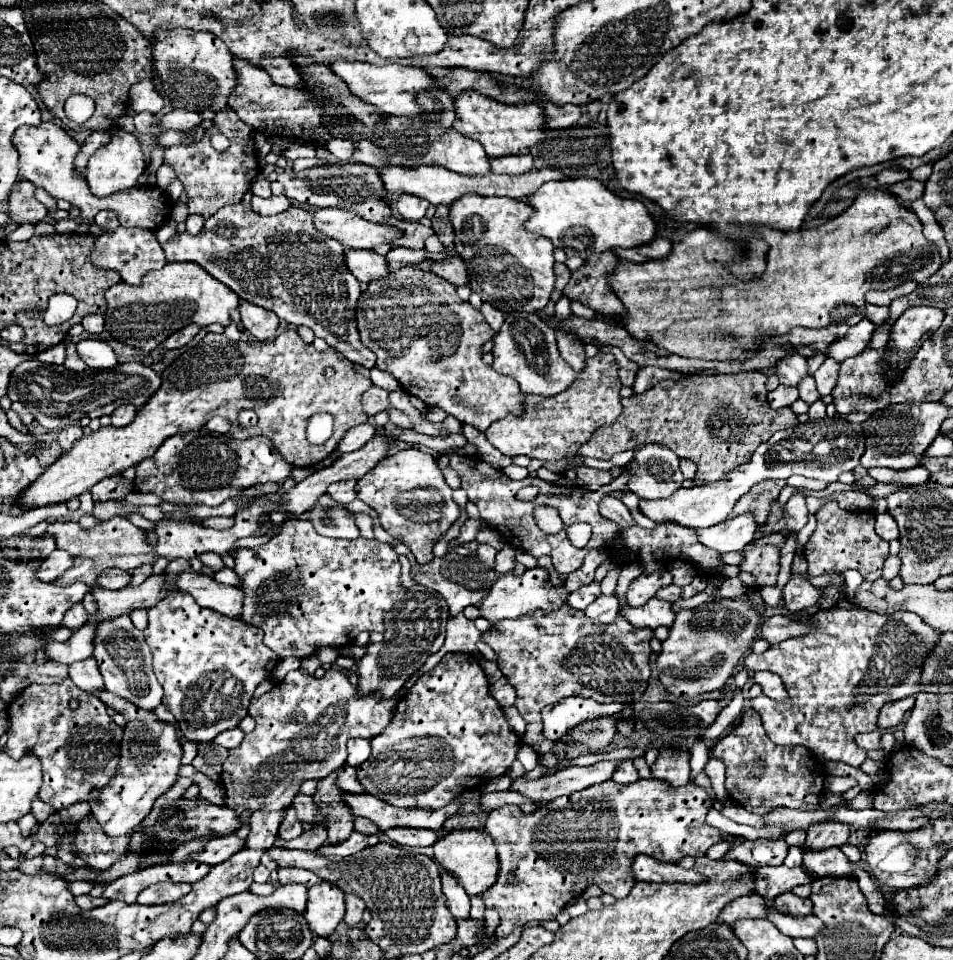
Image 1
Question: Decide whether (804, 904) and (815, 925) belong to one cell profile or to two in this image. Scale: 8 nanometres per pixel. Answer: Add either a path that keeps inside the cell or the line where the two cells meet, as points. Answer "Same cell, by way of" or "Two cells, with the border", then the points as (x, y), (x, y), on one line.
Two cells, with the border (774, 900), (775, 904), (777, 905), (777, 908), (781, 910), (781, 912), (796, 914), (799, 916), (806, 916), (812, 914)

